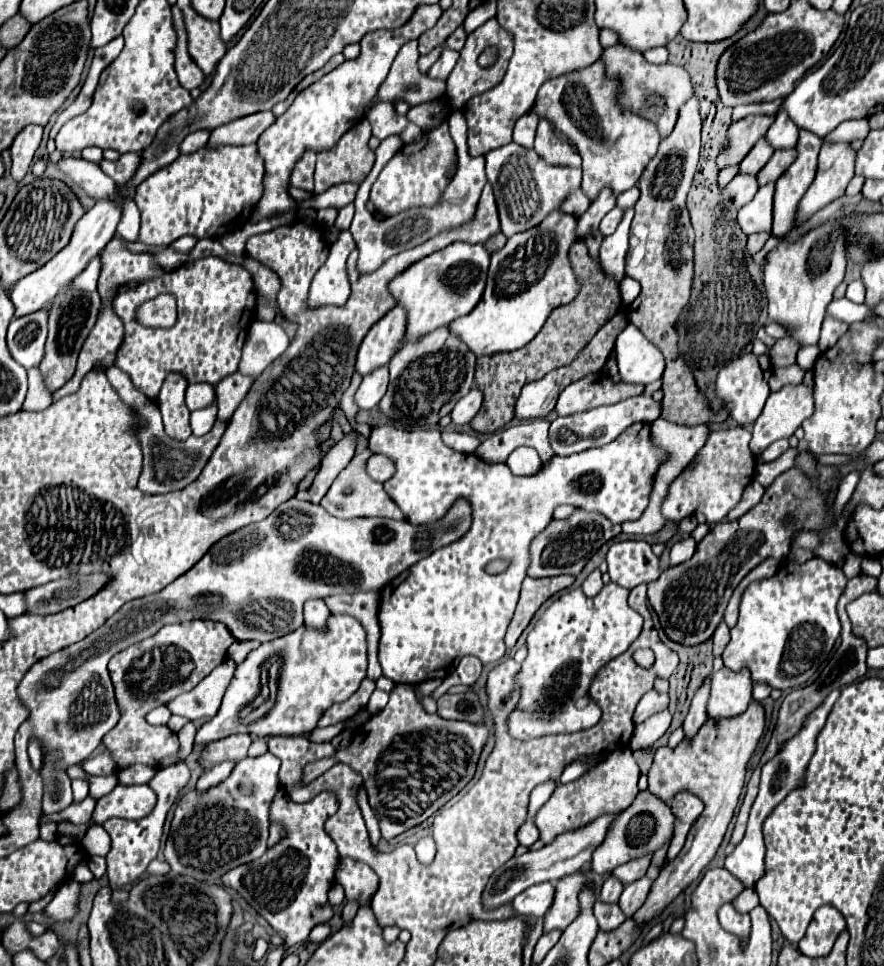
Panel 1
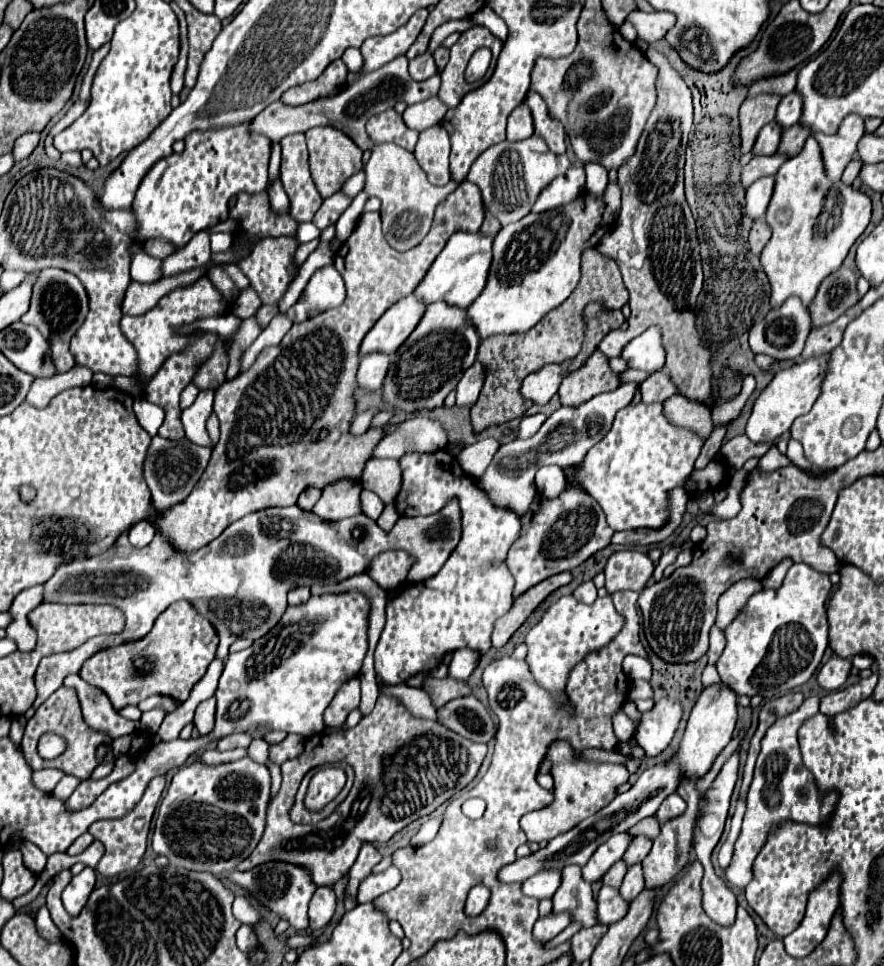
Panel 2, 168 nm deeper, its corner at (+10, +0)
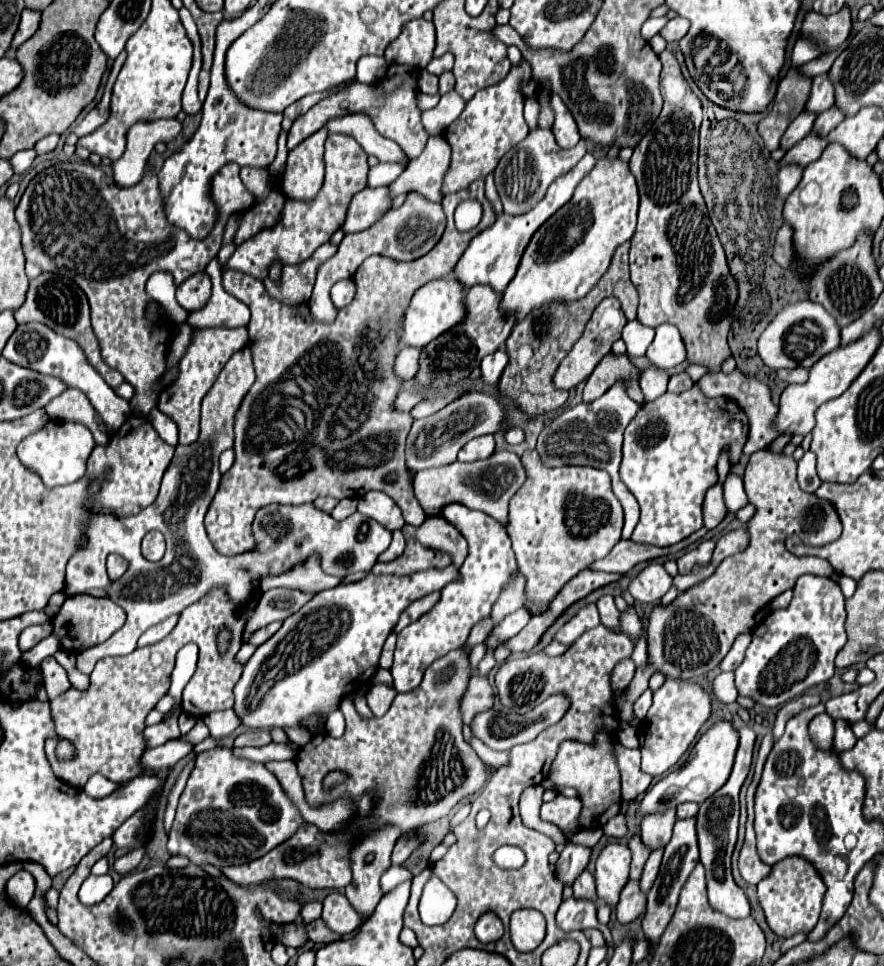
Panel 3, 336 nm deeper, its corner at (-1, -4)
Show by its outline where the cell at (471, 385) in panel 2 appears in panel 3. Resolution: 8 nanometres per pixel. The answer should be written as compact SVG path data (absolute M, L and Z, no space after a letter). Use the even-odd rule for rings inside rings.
M500 348L494 354L486 356L482 360L482 366L480 366L482 368L482 382L486 386L494 386L498 382L498 378L500 378L506 364L508 364L508 354L504 352L504 348Z

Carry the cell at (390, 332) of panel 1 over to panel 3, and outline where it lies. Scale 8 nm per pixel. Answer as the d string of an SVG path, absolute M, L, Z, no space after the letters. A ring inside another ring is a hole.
M450 276L432 280L414 292L402 316L402 326L398 330L400 344L422 348L428 342L432 342L432 338L438 338L442 330L450 330L456 322L460 322L460 318L464 318L464 288Z

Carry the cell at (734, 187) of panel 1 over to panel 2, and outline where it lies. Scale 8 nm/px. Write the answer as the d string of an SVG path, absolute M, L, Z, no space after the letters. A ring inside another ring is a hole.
M773 154L773 156L755 156L741 174L741 184L751 186L757 178L773 176L781 168L781 164L787 160L785 154Z

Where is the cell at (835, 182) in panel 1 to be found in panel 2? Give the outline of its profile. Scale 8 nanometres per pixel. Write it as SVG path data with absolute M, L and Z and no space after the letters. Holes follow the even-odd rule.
M849 114L845 122L841 122L839 130L835 134L813 134L815 140L821 146L823 162L827 178L839 180L845 166L851 162L851 158L857 152L857 142L865 134L865 118L857 114Z

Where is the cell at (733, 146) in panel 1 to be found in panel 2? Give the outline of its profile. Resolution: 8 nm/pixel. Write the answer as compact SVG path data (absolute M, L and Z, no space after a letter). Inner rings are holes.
M759 94L757 98L747 98L741 106L741 154L753 150L753 142L757 140L759 130L773 122L777 112L777 102L781 102L779 94Z

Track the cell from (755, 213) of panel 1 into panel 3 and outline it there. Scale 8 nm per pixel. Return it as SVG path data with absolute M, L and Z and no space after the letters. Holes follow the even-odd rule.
M784 166L780 172L778 172L778 196L786 200L786 196L798 186L800 182L800 174L802 174L802 168L800 166Z

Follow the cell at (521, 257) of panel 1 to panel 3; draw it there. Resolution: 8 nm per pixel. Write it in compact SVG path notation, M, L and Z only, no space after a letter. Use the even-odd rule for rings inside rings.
M600 158L594 170L580 182L572 200L566 206L562 206L552 218L548 218L530 238L522 254L522 260L518 264L516 276L512 278L512 282L506 286L502 294L500 310L514 316L516 322L520 322L534 308L540 308L546 302L576 302L584 298L590 292L590 288L608 270L608 264L612 260L616 246L632 238L636 228L636 212L638 212L638 188L632 172L628 170L628 164L620 162L618 158L614 162Z

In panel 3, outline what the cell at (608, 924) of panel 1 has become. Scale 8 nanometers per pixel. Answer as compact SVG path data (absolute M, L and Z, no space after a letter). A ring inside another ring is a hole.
M628 882L620 892L620 902L616 906L616 916L620 924L636 920L646 910L646 894L640 890L638 882Z

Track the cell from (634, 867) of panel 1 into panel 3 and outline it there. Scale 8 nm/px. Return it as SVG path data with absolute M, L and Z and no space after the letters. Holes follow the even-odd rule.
M668 810L664 814L650 814L640 824L642 842L650 850L664 848L672 838L672 826L676 822L676 810Z

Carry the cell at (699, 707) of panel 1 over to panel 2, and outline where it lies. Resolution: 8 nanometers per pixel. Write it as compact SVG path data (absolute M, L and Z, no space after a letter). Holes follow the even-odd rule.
M685 782L679 786L677 794L687 802L687 808L683 814L679 814L677 818L661 824L661 832L659 836L653 840L653 848L647 854L647 858L643 860L643 872L645 872L645 888L649 890L657 890L663 888L665 884L669 884L671 880L675 880L681 870L691 862L691 838L693 838L693 826L695 826L695 818L699 812L699 798L701 792L697 790L697 786L693 782Z

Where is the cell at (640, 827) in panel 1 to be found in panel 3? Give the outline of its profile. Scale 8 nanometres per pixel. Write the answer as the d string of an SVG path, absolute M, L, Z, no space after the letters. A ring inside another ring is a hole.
M620 842L608 844L596 860L594 878L596 878L598 898L610 906L616 906L620 890L628 882L628 870L630 870L628 846Z

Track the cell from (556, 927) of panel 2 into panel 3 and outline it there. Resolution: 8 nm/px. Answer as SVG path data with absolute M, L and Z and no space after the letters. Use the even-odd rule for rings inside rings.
M576 898L564 900L558 908L556 924L564 932L588 930L588 928L599 929L606 940L606 945L616 947L608 927L598 922L596 906L588 900L576 900Z

